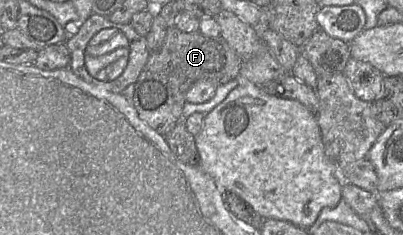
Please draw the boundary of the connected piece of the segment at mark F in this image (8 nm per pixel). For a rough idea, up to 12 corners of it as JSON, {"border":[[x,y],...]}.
{"border":[[168,28],[134,86],[139,118],[165,137],[196,81],[239,77],[220,35]]}

